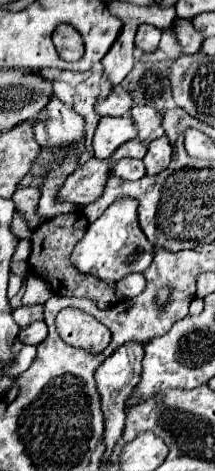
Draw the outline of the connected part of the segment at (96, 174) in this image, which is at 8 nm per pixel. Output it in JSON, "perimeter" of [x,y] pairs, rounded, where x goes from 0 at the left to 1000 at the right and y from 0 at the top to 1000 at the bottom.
{"perimeter":[[[423,335],[386,344],[367,361],[330,369],[330,378],[302,382],[302,391],[274,399],[265,425],[405,437],[479,412],[498,382],[507,382],[507,344]]]}

